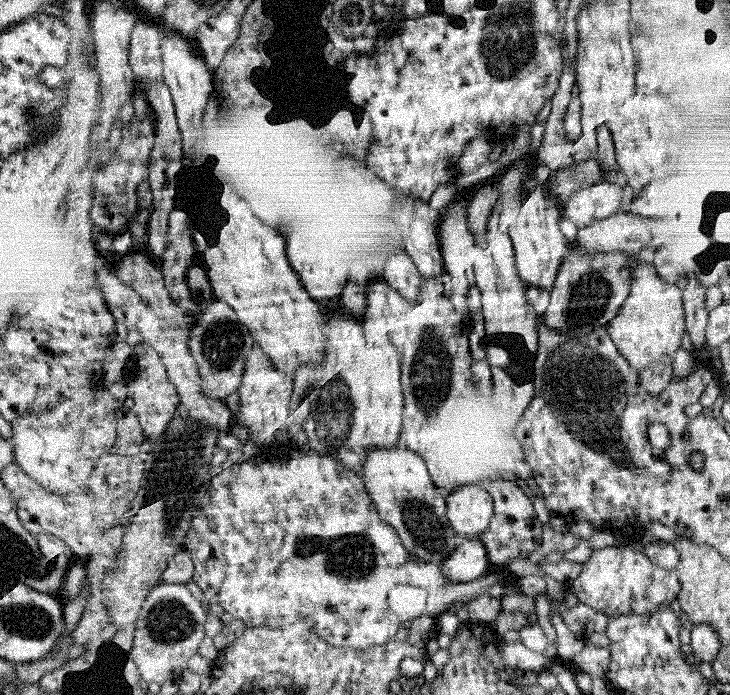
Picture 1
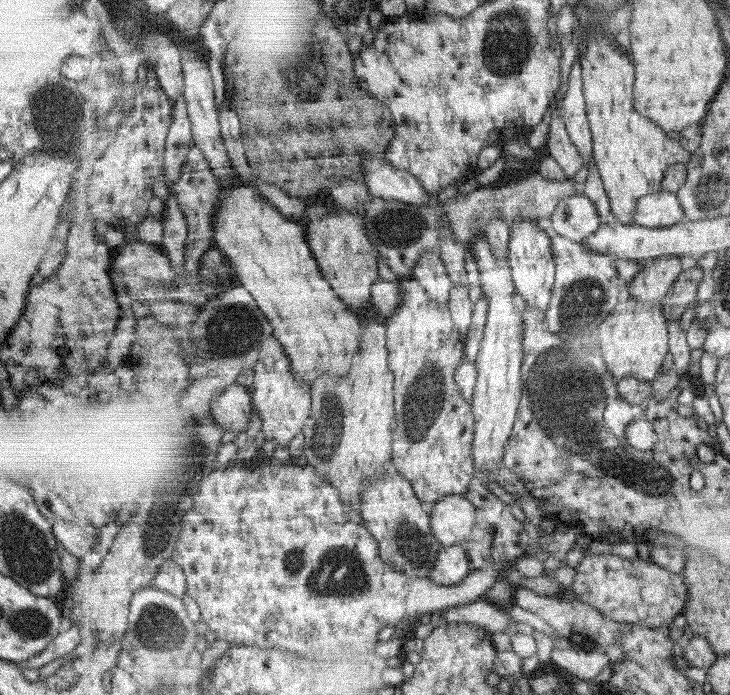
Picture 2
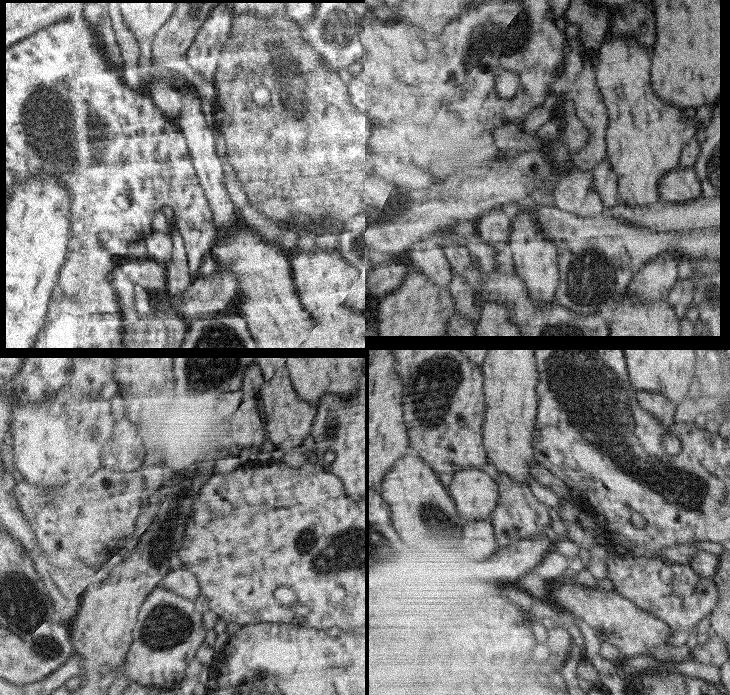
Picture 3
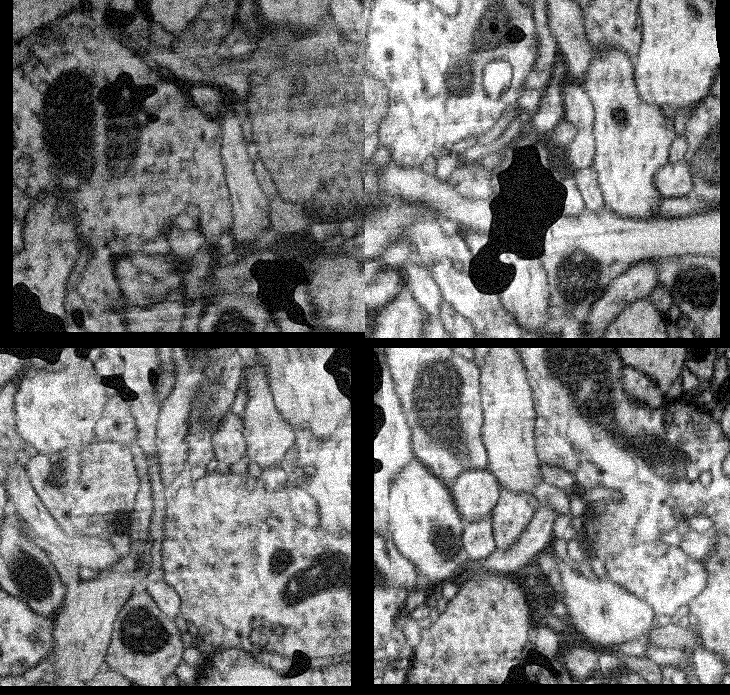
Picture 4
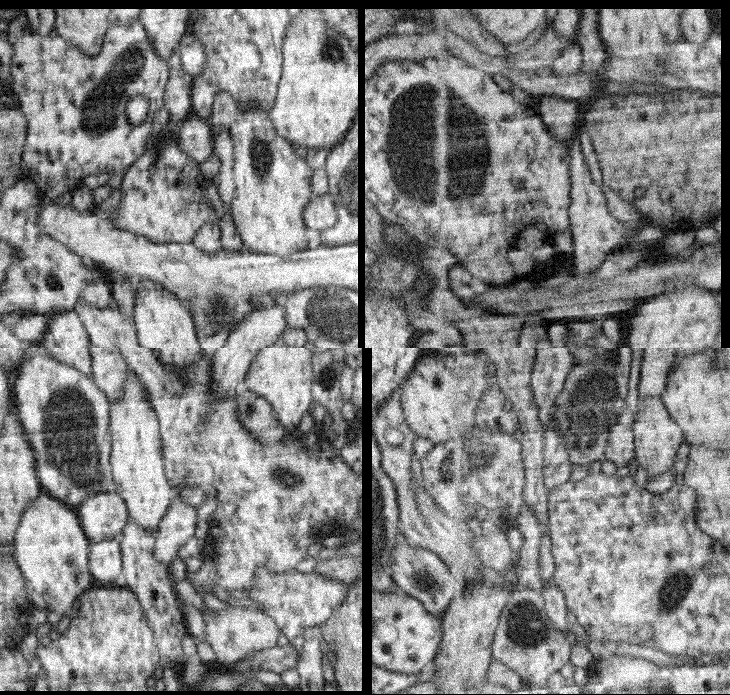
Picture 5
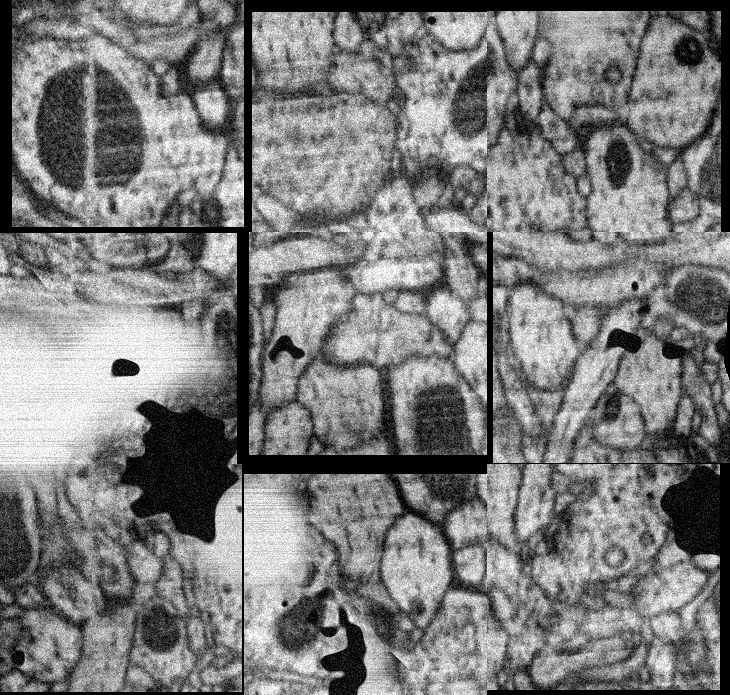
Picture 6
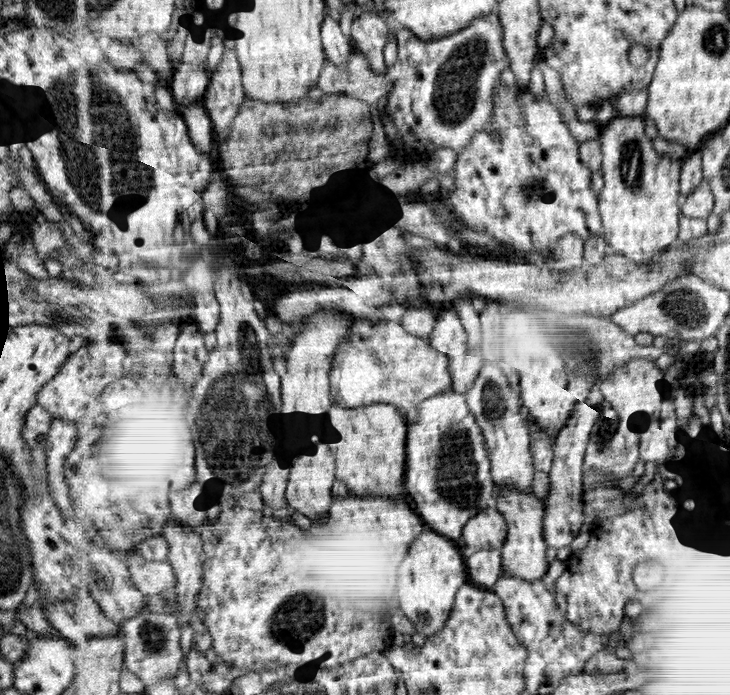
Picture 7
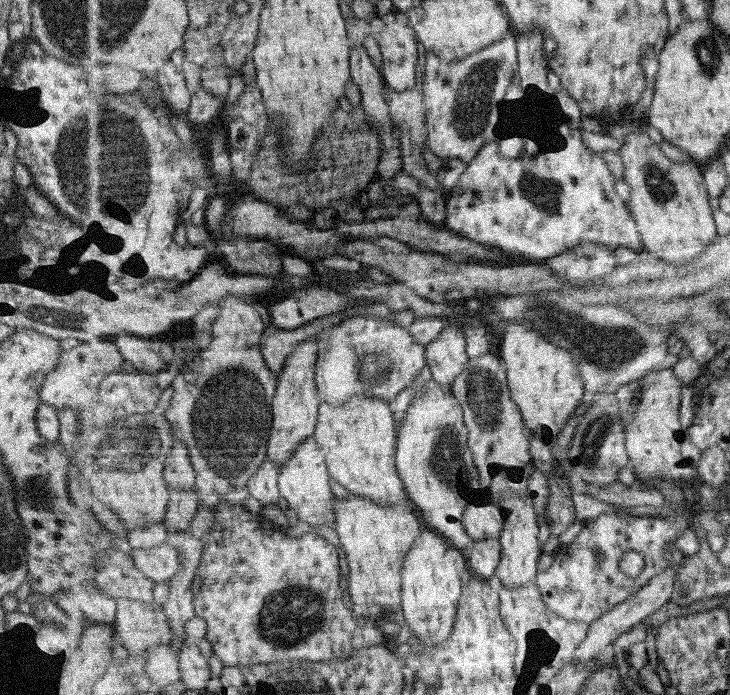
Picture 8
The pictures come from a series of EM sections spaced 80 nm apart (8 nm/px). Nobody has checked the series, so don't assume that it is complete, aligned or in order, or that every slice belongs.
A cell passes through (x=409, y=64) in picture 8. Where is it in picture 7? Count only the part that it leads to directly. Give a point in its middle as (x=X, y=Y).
(x=370, y=31)

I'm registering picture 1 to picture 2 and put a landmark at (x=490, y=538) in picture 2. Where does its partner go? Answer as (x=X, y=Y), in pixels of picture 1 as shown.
(x=510, y=532)

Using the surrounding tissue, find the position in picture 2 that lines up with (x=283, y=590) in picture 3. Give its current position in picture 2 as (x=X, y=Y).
(x=270, y=616)

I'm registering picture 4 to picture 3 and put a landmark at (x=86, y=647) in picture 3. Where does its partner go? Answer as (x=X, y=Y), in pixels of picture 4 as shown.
(x=66, y=639)

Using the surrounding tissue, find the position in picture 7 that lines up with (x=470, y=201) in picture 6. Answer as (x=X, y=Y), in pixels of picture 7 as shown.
(x=460, y=189)

